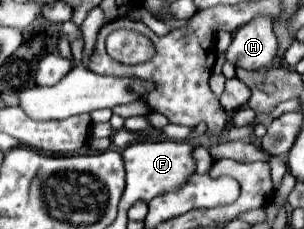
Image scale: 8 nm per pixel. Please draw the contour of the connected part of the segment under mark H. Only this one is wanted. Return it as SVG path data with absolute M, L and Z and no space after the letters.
M257 16L241 26L227 50L231 64L245 70L257 70L273 64L277 56L277 34L273 34L273 16Z

